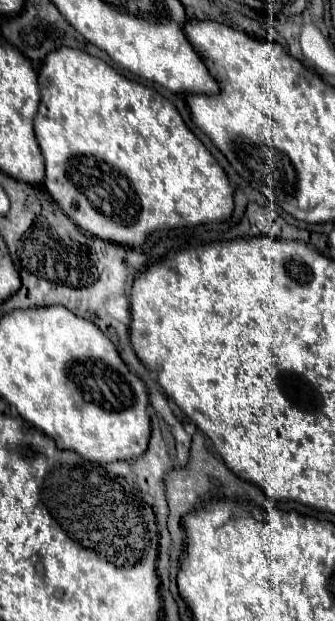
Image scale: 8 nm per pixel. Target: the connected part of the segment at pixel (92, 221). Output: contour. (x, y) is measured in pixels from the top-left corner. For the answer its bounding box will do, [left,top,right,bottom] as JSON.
[34,48,234,246]

